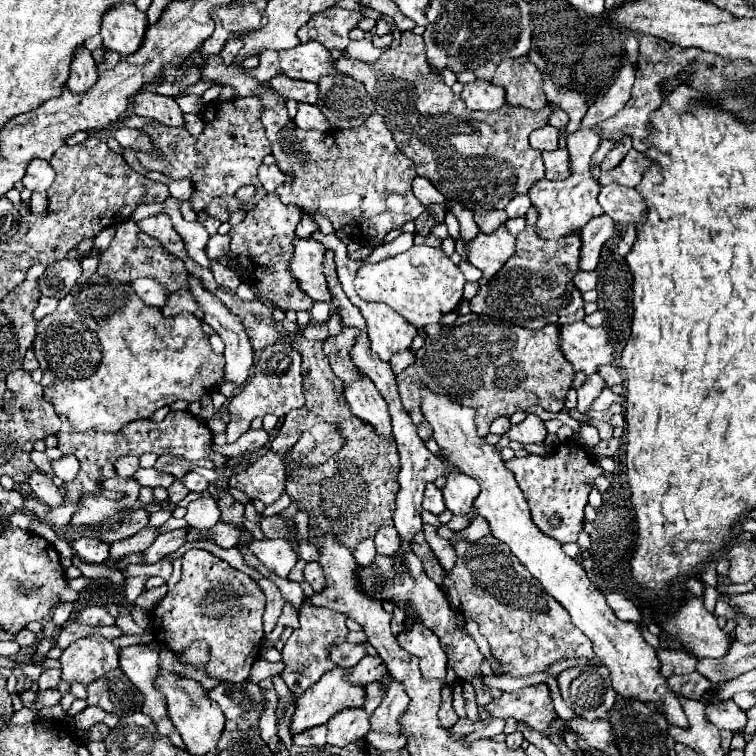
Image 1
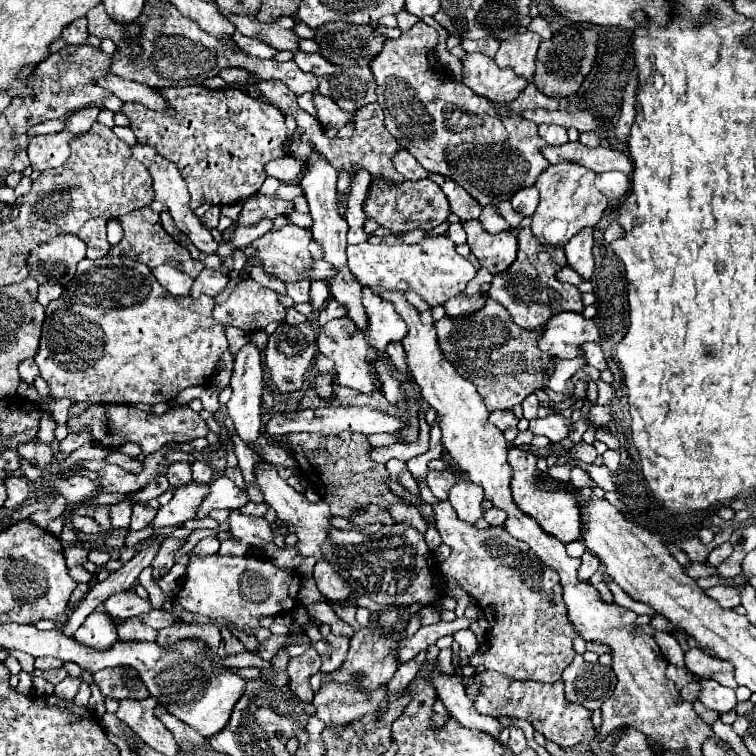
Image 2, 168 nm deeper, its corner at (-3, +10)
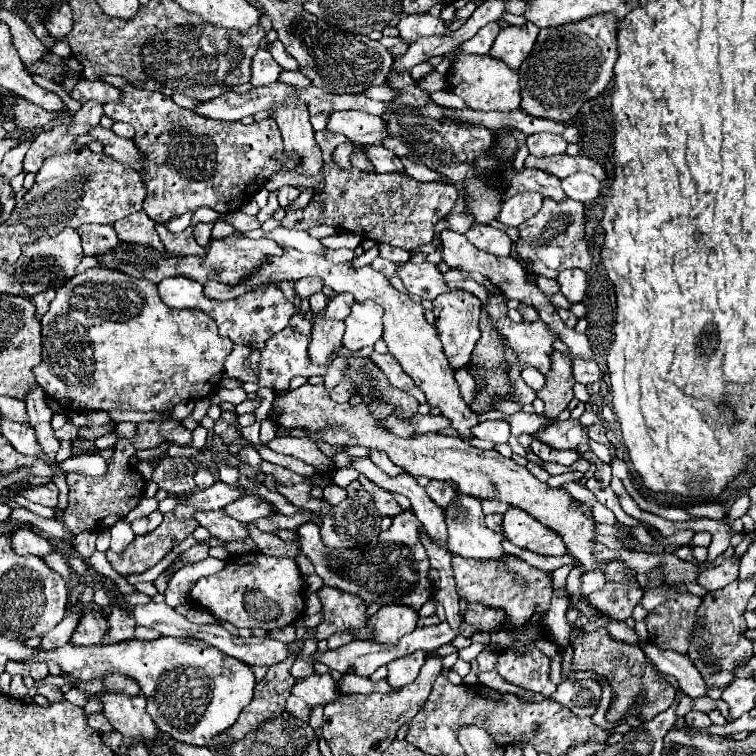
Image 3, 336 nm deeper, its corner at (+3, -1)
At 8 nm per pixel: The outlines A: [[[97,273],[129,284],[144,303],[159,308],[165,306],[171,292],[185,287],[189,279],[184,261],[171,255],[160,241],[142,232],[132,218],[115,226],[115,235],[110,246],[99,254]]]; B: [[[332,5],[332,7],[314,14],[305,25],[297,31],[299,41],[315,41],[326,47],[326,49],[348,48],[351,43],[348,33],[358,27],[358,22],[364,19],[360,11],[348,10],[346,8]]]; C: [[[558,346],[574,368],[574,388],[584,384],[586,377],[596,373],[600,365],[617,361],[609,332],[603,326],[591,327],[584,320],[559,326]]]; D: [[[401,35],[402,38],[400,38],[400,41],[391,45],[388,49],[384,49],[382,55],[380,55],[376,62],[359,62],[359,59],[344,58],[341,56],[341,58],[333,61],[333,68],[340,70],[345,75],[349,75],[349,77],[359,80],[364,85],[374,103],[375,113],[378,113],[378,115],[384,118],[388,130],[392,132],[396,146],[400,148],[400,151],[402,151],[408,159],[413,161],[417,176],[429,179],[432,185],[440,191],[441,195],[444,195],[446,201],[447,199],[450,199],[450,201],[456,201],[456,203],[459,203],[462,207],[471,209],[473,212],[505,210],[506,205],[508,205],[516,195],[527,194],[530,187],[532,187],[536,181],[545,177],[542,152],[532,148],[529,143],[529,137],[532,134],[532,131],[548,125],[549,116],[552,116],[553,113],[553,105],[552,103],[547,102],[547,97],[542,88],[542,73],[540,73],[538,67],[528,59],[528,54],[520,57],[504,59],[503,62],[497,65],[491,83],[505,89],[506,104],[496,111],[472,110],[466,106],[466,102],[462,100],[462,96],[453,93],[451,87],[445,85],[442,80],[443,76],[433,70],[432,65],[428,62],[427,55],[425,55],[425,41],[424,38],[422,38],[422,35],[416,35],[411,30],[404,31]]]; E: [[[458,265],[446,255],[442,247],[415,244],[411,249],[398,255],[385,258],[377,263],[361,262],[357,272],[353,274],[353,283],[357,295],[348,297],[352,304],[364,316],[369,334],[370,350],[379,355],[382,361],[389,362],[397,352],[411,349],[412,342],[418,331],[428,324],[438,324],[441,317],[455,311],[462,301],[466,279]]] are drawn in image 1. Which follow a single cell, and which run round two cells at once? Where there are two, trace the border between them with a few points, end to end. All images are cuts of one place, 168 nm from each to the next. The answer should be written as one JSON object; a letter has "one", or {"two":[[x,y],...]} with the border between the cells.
{"A":{"two":[[128,283],[138,277],[150,277],[161,282],[171,291]]},"B":"one","C":"one","D":{"two":[[547,102],[539,109],[528,109],[525,106],[506,103]]},"E":{"two":[[357,295],[369,301],[384,302],[417,328]]}}

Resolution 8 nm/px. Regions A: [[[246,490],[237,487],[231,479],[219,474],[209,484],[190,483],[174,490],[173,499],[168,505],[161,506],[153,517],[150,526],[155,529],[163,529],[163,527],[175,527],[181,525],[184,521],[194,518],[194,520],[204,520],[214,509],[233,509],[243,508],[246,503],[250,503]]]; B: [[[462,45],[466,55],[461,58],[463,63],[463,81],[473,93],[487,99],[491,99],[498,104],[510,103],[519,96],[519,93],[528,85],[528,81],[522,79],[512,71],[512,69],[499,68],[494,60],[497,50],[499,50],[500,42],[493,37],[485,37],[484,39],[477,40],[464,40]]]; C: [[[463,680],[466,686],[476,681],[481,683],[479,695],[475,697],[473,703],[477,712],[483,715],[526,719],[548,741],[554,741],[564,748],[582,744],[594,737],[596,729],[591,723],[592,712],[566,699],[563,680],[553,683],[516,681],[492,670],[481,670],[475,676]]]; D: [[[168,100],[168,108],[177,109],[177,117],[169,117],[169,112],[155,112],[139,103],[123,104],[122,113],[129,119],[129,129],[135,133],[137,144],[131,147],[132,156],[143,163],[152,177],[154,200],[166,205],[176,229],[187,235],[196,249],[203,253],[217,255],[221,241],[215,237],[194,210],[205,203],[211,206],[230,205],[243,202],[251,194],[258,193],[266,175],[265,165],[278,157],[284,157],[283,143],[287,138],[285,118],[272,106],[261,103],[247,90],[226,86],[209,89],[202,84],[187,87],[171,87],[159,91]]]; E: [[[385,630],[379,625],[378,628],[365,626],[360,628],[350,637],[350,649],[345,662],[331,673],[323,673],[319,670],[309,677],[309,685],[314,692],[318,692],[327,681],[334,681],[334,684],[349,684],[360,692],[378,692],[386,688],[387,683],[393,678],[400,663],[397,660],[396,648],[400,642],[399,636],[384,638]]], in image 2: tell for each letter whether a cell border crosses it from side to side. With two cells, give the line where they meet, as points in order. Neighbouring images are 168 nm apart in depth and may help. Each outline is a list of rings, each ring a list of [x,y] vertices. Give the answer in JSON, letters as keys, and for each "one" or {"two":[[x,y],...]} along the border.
{"A":{"two":[[208,484],[207,492],[196,507],[194,517]]},"B":{"two":[[466,53],[471,51],[480,52],[493,58]]},"C":"one","D":{"two":[[137,142],[150,146],[176,166],[186,183],[189,193],[188,205],[193,210]]},"E":"one"}

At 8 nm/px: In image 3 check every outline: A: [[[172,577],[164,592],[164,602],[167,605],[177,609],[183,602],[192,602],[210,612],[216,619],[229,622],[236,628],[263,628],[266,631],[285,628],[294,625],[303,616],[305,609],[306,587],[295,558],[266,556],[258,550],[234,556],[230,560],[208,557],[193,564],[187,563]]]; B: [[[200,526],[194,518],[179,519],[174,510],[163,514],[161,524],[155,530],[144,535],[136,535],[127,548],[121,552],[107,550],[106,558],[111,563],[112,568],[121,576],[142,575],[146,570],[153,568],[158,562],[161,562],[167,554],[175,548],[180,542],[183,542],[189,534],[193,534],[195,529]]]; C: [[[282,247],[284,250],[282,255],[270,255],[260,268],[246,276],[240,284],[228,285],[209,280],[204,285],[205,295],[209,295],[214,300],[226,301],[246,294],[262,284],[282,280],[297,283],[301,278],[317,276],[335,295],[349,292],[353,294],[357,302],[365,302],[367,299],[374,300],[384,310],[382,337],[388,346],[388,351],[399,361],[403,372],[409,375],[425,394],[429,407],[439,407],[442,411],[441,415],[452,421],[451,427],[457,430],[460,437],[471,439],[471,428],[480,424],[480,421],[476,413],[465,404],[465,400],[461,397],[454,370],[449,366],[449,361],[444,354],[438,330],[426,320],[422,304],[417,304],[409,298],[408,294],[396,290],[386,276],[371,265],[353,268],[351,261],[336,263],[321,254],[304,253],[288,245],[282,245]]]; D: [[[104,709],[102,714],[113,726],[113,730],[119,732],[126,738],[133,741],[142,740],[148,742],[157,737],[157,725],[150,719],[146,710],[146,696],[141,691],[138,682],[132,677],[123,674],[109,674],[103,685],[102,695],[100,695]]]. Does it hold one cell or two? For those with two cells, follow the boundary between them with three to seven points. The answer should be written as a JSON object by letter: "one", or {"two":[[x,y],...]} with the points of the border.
{"A":{"two":[[229,560],[218,572],[202,576],[193,585],[189,592],[191,601]]},"B":"one","C":"one","D":{"two":[[102,693],[104,691],[120,691],[130,695],[141,693]]}}

